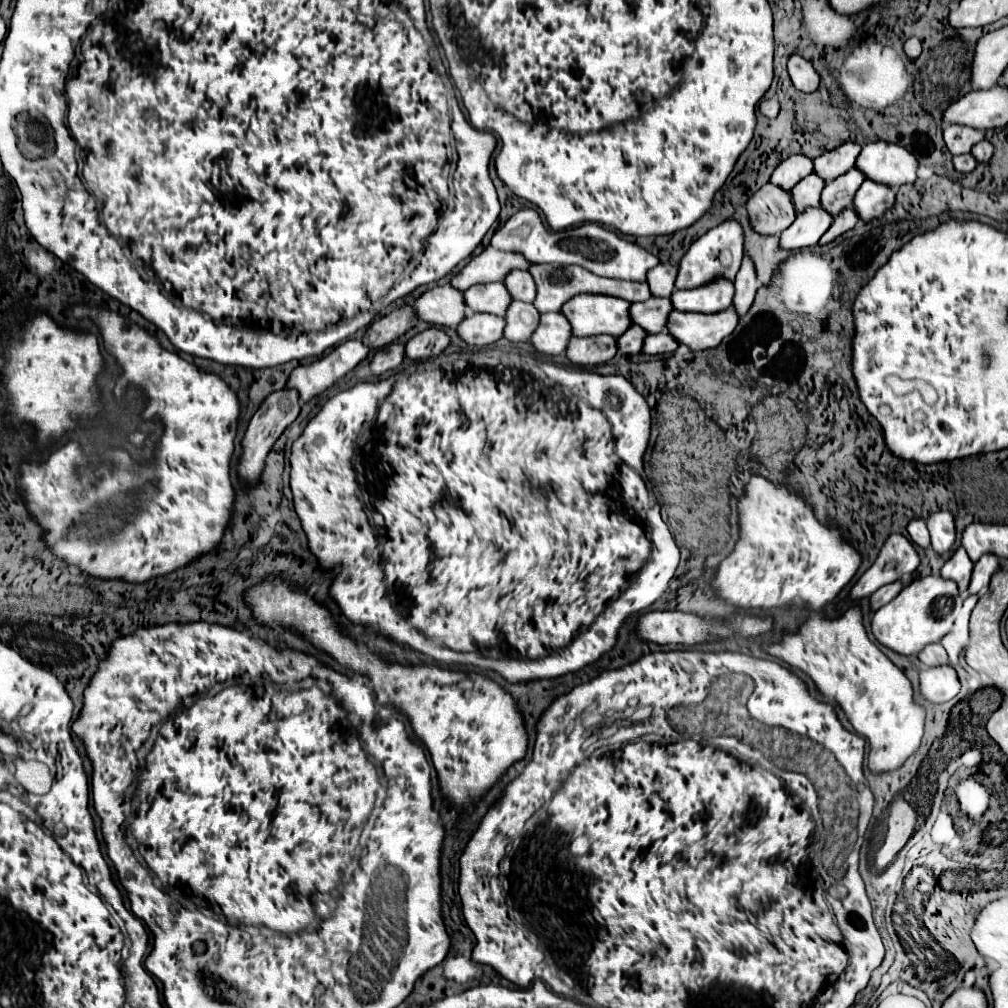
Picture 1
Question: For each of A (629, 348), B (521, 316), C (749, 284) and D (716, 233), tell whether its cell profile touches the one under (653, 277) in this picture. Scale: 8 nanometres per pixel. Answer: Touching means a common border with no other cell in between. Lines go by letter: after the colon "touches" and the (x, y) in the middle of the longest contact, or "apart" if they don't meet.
A: apart
B: apart
C: apart
D: touches (676, 277)

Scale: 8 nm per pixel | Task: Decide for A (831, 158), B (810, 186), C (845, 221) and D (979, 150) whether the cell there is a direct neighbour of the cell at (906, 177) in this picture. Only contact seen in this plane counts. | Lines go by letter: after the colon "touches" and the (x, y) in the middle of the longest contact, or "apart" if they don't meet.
A: touches (858, 154)
B: apart
C: apart
D: apart

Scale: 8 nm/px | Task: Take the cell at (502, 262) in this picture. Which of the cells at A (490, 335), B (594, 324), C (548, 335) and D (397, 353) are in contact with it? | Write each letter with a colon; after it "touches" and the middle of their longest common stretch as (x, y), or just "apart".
A: apart
B: apart
C: apart
D: apart

